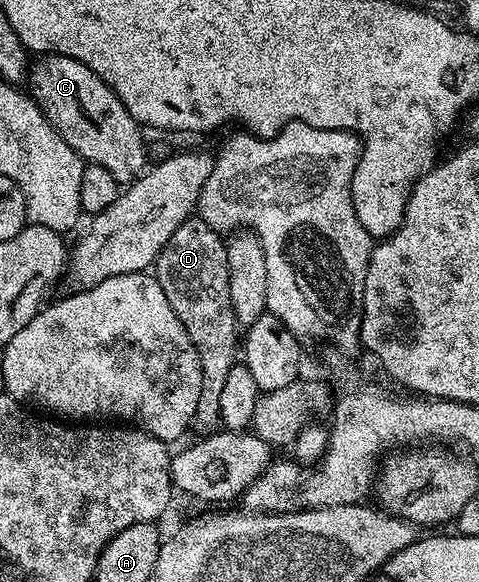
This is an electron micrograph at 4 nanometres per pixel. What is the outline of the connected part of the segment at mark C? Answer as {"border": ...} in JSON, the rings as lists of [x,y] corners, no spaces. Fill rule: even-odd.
{"border":[[[47,55],[36,61],[39,62],[36,65],[34,62],[29,69],[29,96],[39,106],[47,122],[61,135],[61,139],[65,139],[65,143],[73,147],[76,155],[86,164],[105,167],[105,171],[109,171],[115,181],[130,183],[140,176],[148,164],[147,149],[143,146],[144,130],[133,119],[133,115],[129,115],[125,103],[121,103],[118,95],[93,70],[77,59]]]}

